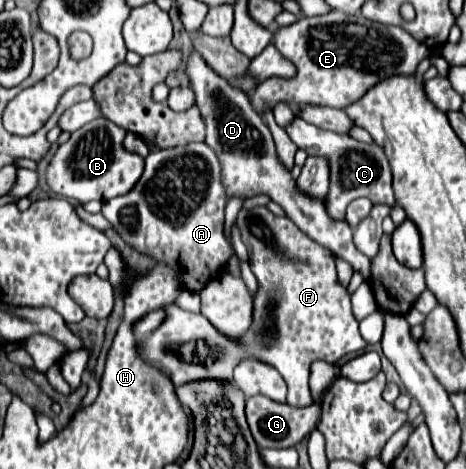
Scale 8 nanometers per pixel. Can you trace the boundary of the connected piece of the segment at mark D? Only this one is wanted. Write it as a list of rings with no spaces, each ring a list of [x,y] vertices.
[[[193,52],[189,58],[187,74],[191,80],[191,88],[195,92],[195,98],[197,98],[197,106],[207,124],[207,140],[205,142],[219,156],[221,174],[223,174],[223,182],[225,182],[229,198],[237,196],[237,194],[241,194],[245,198],[251,198],[255,194],[269,194],[275,202],[279,202],[283,206],[287,216],[311,240],[329,248],[333,252],[333,256],[349,262],[353,266],[353,270],[361,272],[361,276],[369,284],[369,262],[371,260],[355,248],[355,244],[351,240],[351,226],[345,220],[343,222],[331,220],[325,210],[323,200],[307,198],[305,194],[301,194],[297,190],[295,180],[291,178],[289,170],[285,166],[281,166],[281,162],[277,160],[271,132],[269,132],[267,124],[263,122],[263,118],[253,110],[249,96],[237,88],[231,88],[227,84],[227,80],[221,78],[219,74],[215,74],[197,52]]]

